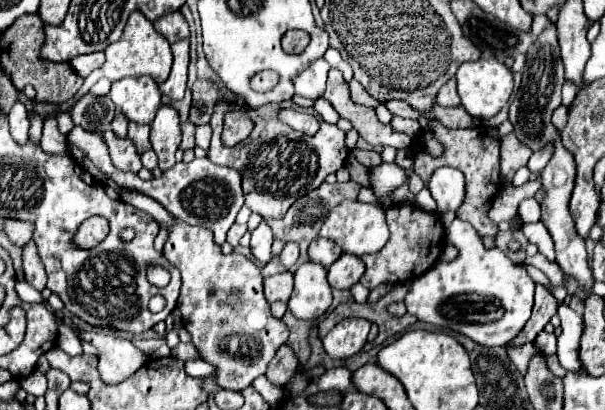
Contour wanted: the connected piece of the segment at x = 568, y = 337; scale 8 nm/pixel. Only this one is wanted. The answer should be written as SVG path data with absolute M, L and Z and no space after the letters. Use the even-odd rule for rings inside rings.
M522 264L520 266L528 272L535 283L541 283L547 287L559 301L557 314L561 320L562 333L557 337L557 357L559 363L567 371L579 369L581 367L581 361L579 361L579 337L583 333L583 317L577 315L564 303L564 298L567 296L567 291L564 287L552 285L543 272L537 271L531 265ZM565 325L567 325L567 329L565 329Z

